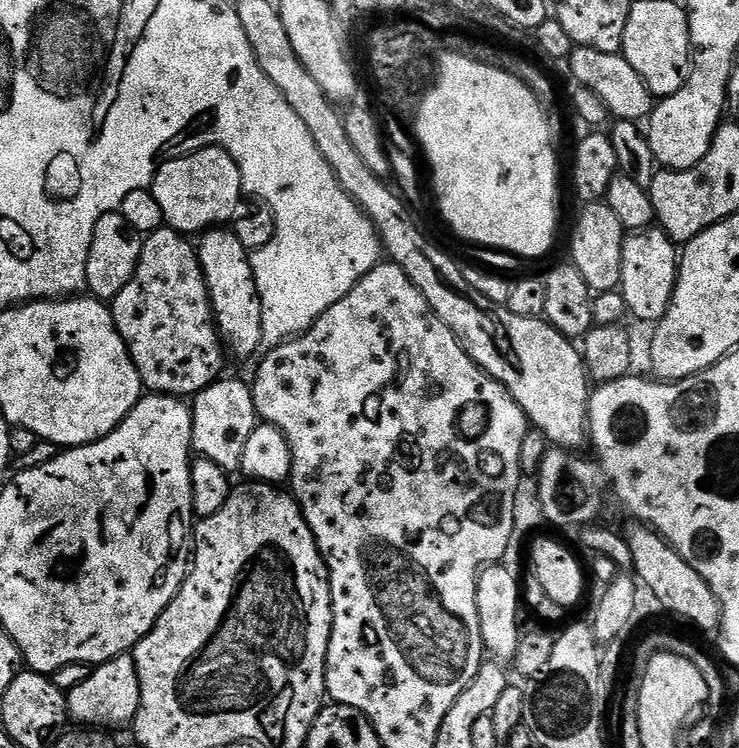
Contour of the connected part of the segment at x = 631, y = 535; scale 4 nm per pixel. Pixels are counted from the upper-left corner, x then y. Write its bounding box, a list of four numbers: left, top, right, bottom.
[626,522,720,633]

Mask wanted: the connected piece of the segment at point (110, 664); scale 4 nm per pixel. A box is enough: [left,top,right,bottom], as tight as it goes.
[67,655,140,730]

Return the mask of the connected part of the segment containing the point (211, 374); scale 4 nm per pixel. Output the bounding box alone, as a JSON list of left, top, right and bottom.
[110,226,226,397]

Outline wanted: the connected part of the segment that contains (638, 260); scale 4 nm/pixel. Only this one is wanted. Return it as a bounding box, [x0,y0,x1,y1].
[618,226,680,322]

